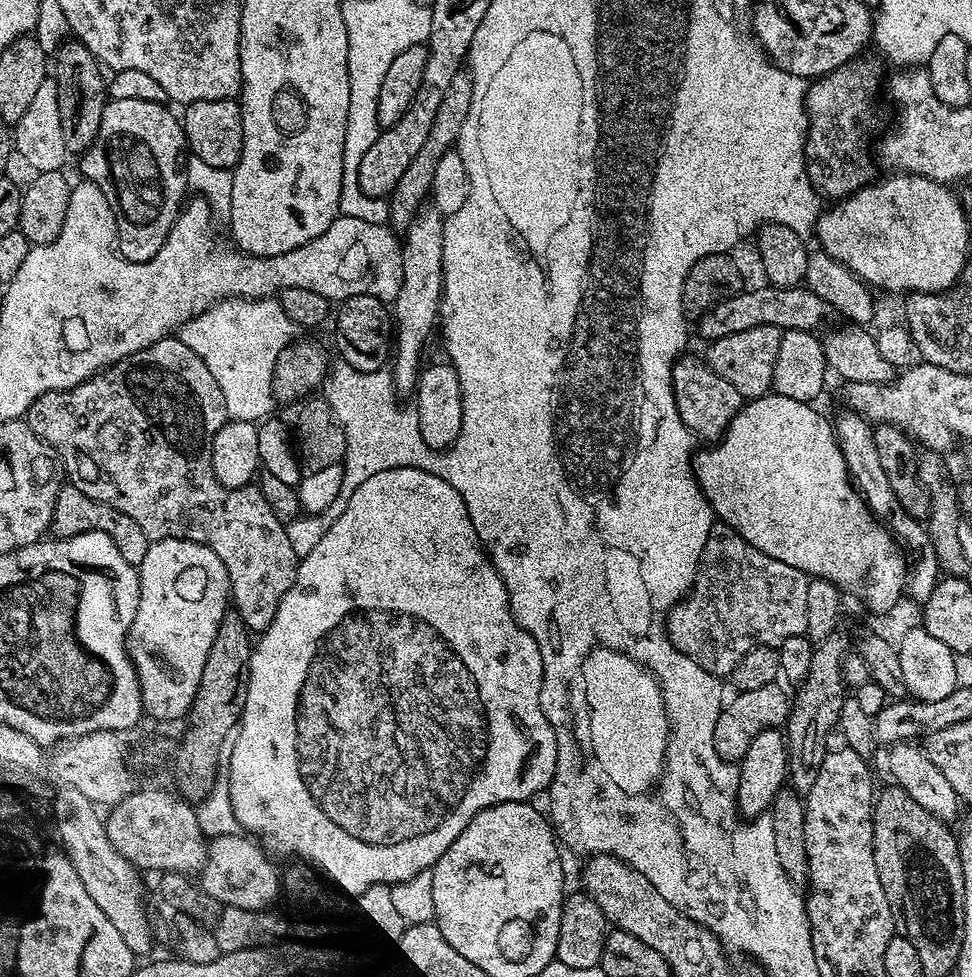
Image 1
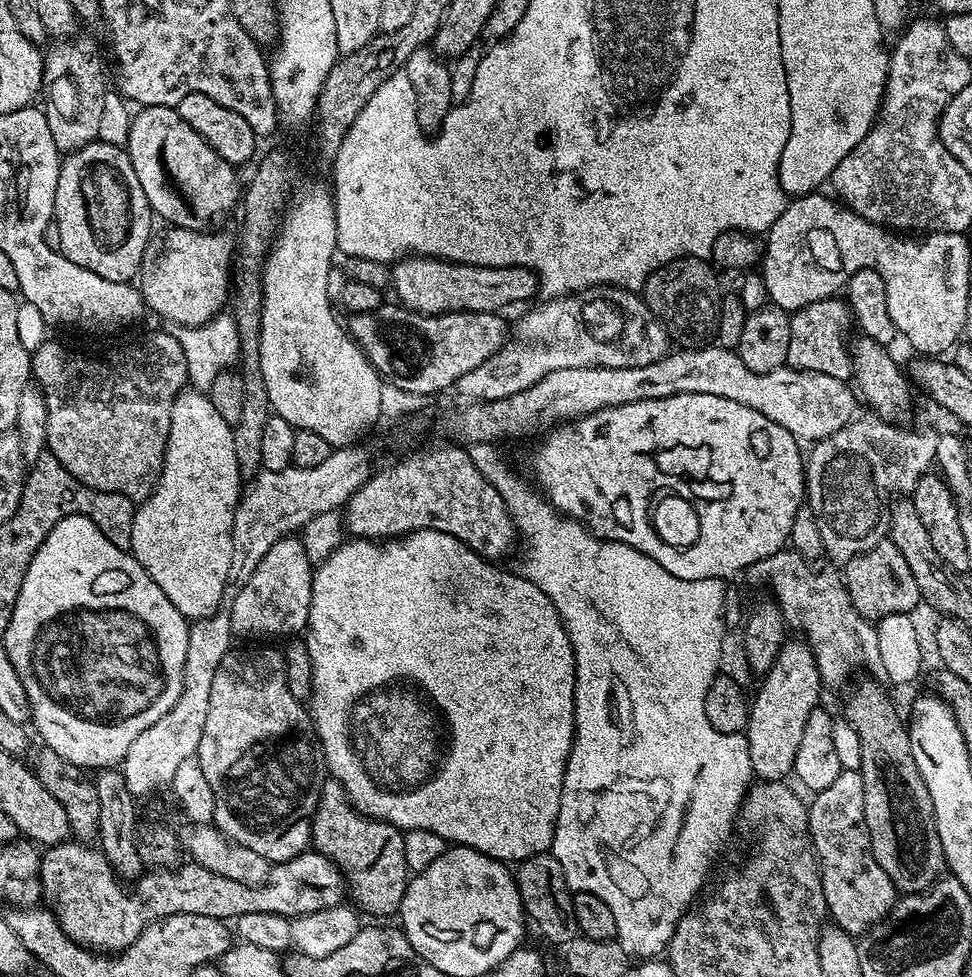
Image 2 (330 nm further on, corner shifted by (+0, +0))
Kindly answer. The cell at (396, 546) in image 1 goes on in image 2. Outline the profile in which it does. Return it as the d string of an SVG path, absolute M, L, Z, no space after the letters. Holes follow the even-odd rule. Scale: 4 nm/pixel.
M417 528L415 532L405 532L395 539L385 539L377 542L375 539L348 538L343 541L324 561L315 565L312 573L312 593L310 594L309 618L306 627L306 643L310 662L312 663L312 694L306 707L309 716L312 717L312 731L320 743L327 771L331 779L338 780L346 790L349 804L353 804L362 815L372 820L381 820L387 824L393 824L395 828L404 832L410 830L434 830L445 842L451 842L456 846L473 848L482 854L486 854L495 860L505 862L519 862L531 856L543 856L551 849L556 819L560 809L562 798L562 786L564 785L564 767L568 765L568 755L572 753L572 737L576 730L576 707L574 706L574 682L576 681L576 663L574 662L574 650L570 646L570 638L564 629L562 618L558 610L554 610L554 602L546 598L534 582L530 582L522 574L516 576L499 568L499 563L485 558L479 551L476 552L468 544L459 540L459 535L443 532L437 528Z

